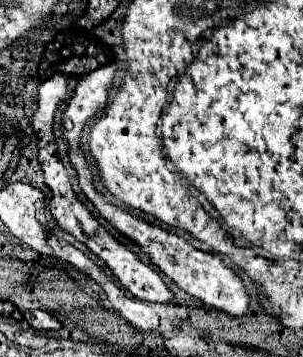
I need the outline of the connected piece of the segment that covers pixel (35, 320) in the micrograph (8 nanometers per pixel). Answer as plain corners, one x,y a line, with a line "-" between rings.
26,311
24,313
24,319
34,327
34,329
44,329
44,331
50,331
50,329
60,329
60,323
56,317
52,317
50,313
46,311

